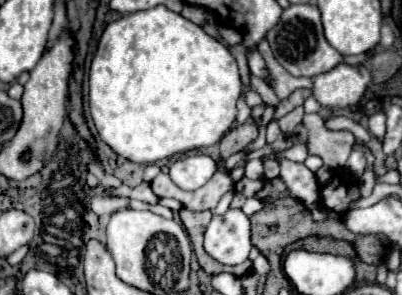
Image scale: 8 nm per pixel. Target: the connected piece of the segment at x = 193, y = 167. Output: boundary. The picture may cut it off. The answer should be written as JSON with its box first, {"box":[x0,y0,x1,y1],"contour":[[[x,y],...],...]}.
{"box":[169,150,217,190],"contour":[[[191,150],[182,154],[177,162],[171,166],[169,176],[181,190],[197,190],[215,172],[217,172],[217,168],[215,168],[213,158],[200,154],[196,150]]]}

